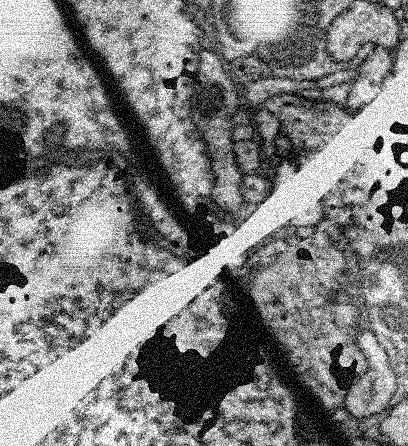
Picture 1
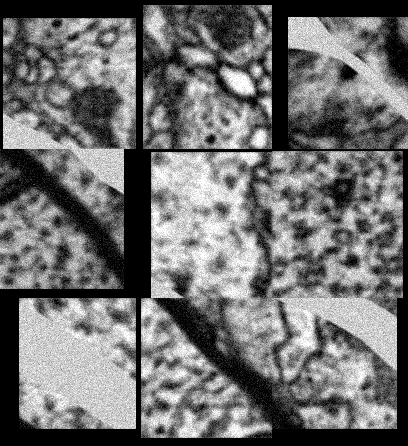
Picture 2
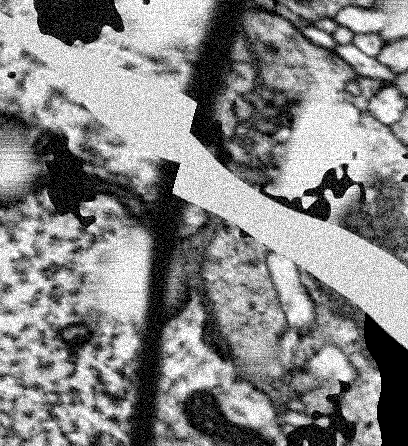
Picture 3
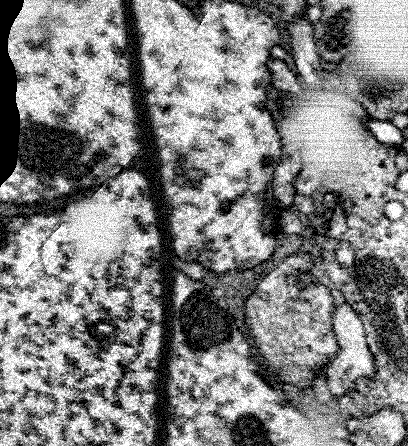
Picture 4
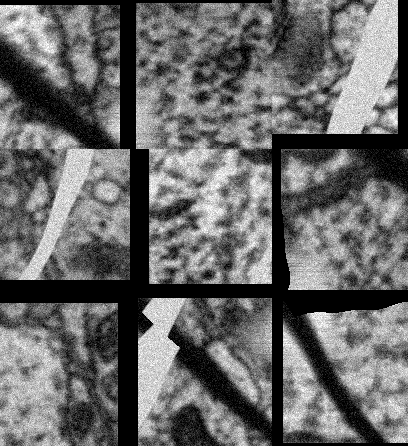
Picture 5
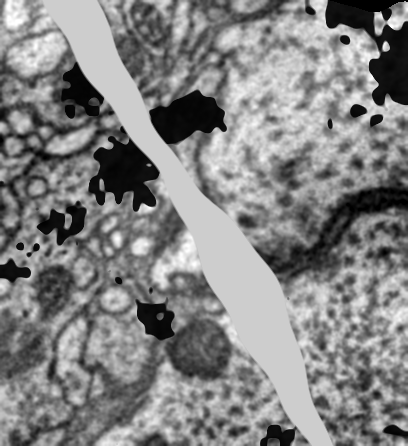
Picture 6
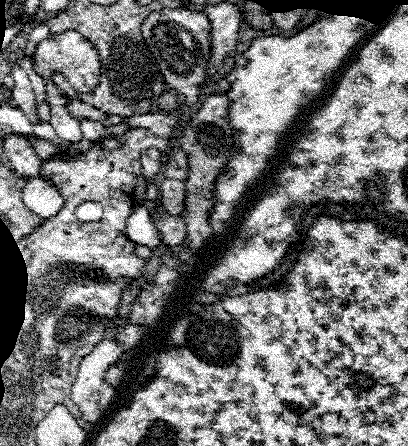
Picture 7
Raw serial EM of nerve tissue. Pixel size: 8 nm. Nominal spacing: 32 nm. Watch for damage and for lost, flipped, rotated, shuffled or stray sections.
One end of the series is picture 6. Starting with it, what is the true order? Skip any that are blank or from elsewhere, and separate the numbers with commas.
6, 2, 4, 3, 5, 7, 1

